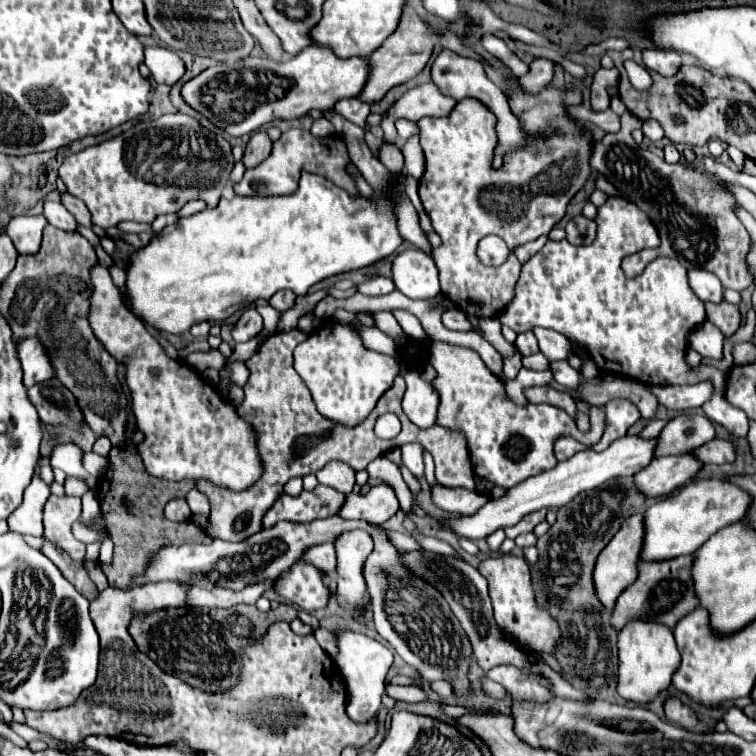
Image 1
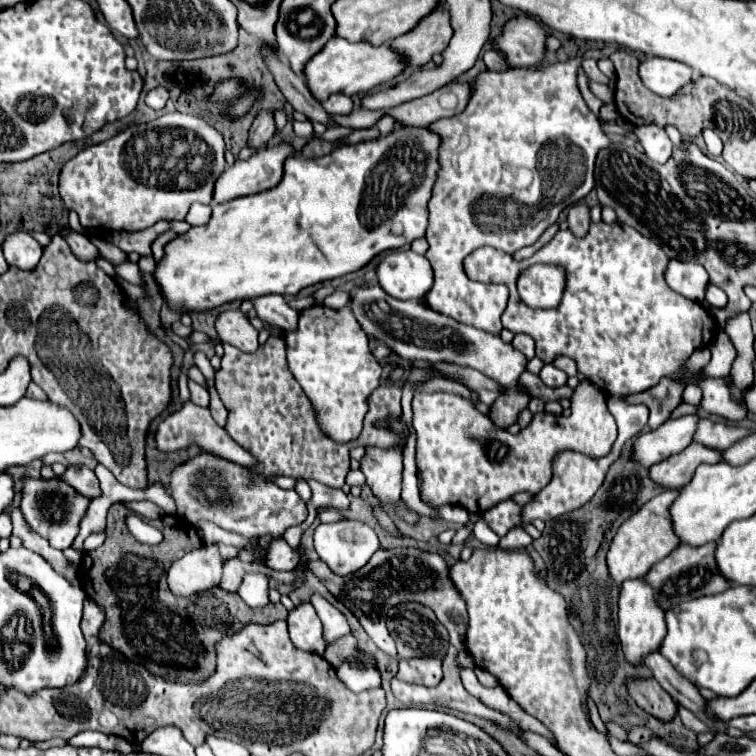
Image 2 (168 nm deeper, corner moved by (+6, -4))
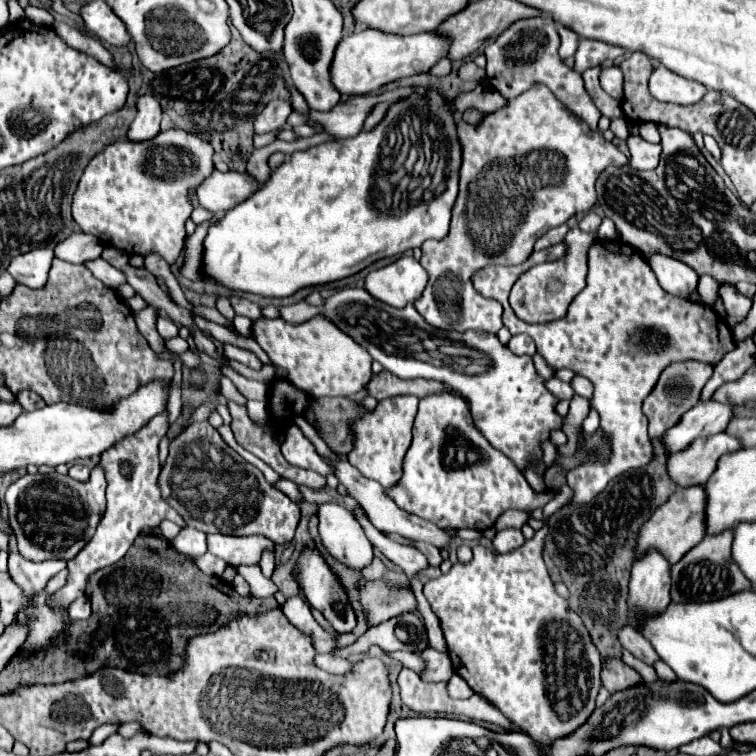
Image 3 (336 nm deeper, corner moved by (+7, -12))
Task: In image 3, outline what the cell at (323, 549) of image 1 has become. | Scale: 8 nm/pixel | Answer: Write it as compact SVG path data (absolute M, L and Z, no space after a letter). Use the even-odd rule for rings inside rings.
M208 534L208 552L220 556L228 564L260 564L262 552L274 550L272 540L264 536L228 536L228 534Z

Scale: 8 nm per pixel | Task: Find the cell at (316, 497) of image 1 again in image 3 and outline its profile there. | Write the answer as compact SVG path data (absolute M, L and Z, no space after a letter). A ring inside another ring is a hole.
M194 422L188 426L178 438L170 444L168 460L160 472L158 486L162 498L184 518L186 526L192 526L202 532L220 532L230 536L250 536L260 534L270 538L274 544L286 544L294 538L294 530L300 520L300 508L286 494L276 490L264 480L264 474L248 464L240 454L236 454L226 442L222 444L222 436L210 422Z

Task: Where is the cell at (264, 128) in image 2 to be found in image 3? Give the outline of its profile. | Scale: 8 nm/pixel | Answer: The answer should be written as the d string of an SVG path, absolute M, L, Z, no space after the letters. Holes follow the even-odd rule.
M272 100L254 120L254 132L266 134L270 130L282 130L286 118L290 116L292 106L288 100Z

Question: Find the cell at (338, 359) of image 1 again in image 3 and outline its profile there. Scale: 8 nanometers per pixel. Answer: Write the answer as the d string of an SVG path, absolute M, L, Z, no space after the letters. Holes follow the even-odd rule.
M320 314L302 324L290 324L282 318L256 320L252 324L252 336L264 348L272 364L286 370L288 380L310 396L352 396L372 378L372 358L368 352Z

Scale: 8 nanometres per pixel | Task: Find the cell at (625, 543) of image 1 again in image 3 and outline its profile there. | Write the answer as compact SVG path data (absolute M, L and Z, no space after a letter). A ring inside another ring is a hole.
M678 488L652 516L640 526L640 532L636 534L636 560L648 554L650 550L656 550L664 554L664 558L670 564L676 564L690 548L694 548L704 538L704 488Z

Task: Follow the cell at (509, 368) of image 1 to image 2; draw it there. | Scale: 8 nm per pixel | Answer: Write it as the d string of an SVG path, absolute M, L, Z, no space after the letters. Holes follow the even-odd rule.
M357 286L351 292L349 308L359 326L363 328L363 332L375 338L377 342L385 344L401 362L407 364L415 360L447 362L479 370L481 374L495 380L503 388L501 396L489 408L489 418L493 424L497 424L497 428L509 428L511 424L517 422L519 412L527 408L531 396L527 388L519 384L519 376L525 372L527 358L517 348L503 342L499 334L491 334L469 324L461 324L451 316L429 310L419 300L397 300L385 294L379 286ZM405 332L417 332L417 336L405 336ZM451 346L459 346L463 350L453 350Z

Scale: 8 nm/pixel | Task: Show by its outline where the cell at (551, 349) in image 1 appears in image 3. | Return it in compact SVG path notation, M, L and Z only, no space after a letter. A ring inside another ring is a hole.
M574 376L572 378L572 382L570 382L570 386L574 388L574 392L576 394L580 394L580 396L584 396L584 398L592 398L592 382L588 380L588 378L584 378L584 376Z

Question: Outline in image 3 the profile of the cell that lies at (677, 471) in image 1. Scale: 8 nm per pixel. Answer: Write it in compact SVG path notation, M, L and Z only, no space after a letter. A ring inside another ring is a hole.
M724 432L710 436L706 440L696 440L684 452L668 456L666 460L668 476L680 488L702 486L708 480L708 476L714 472L720 456L736 452L738 448L740 442Z

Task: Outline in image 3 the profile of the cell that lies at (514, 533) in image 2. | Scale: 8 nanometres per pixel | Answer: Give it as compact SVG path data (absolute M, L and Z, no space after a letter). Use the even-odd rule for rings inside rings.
M504 528L492 540L492 544L498 552L512 552L512 550L520 548L520 544L524 544L524 542L526 540L522 536L522 530L518 530L518 528Z

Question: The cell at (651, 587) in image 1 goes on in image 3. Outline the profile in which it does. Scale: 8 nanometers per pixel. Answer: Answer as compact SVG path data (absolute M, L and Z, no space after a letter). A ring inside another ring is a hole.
M726 530L718 536L706 536L680 562L672 564L670 566L672 602L694 602L694 582L696 582L696 602L720 600L724 596L730 596L730 594L736 594L742 590L750 590L752 584L748 584L748 580L738 570L738 566L732 564L730 546L732 546L732 530Z

